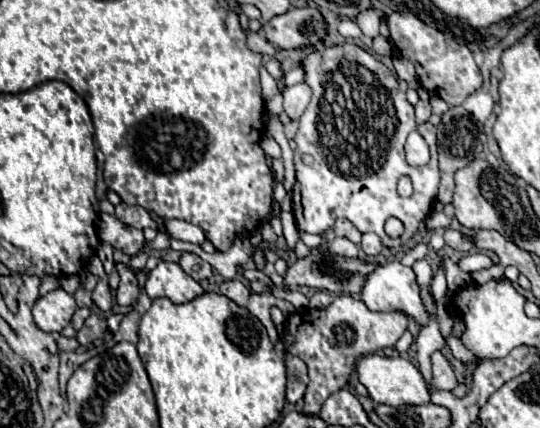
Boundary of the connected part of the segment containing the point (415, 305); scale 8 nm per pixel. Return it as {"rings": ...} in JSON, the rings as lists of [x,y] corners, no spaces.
{"rings":[[[398,260],[386,262],[384,266],[378,266],[364,284],[362,290],[362,302],[374,310],[374,312],[404,312],[408,318],[412,318],[420,328],[424,328],[430,320],[430,314],[424,308],[422,296],[420,296],[420,284],[412,272],[412,268],[402,266]]]}

